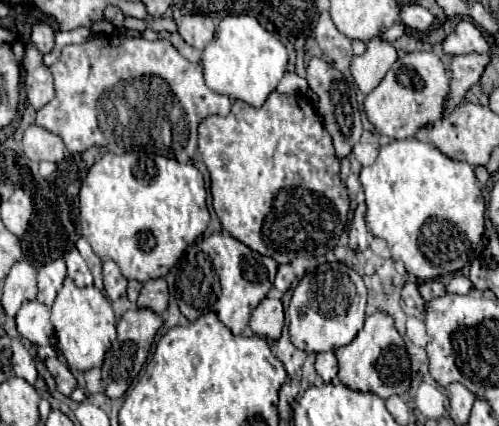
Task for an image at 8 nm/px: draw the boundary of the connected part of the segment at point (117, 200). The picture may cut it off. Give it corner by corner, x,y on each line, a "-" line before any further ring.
104,153
90,167
80,187
80,225
82,237
88,239
94,253
106,261
118,263
126,279
140,283
164,277
180,259
184,249
194,243
208,227
210,213
206,207
206,187
202,173
192,163
178,163
176,159
154,153

